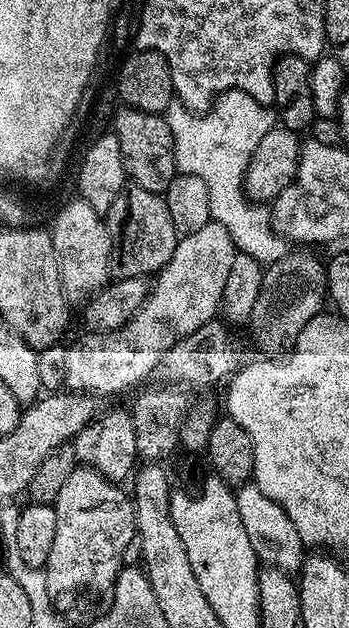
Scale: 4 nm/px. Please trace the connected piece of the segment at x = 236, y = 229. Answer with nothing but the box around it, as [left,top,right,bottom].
[164,102,288,266]

